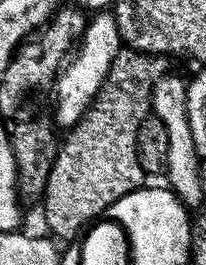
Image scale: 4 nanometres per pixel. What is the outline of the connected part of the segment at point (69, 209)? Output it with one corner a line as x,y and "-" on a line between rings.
128,46
121,47
115,54
107,78
101,84
101,91
81,121
64,133
51,166
51,174
45,183
45,224
54,232
49,231
54,237
62,236
65,240
72,236
80,237
94,221
104,216
115,201
146,183
147,174
139,166
137,157
137,135
143,118
151,114
153,82
170,71
168,63
170,61
164,55
139,52

